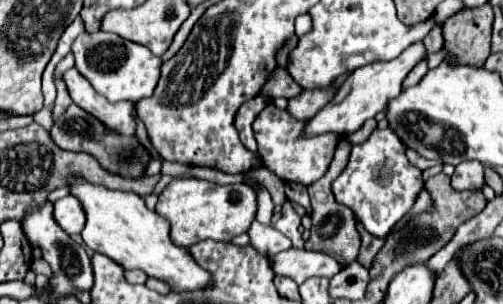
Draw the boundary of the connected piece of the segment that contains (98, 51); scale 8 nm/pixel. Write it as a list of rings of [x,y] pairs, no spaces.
[[[83,32],[75,38],[73,42],[73,54],[77,60],[77,70],[91,82],[91,86],[103,94],[107,100],[111,102],[119,102],[119,100],[129,100],[129,102],[139,102],[141,98],[149,98],[157,86],[159,80],[159,68],[161,68],[161,58],[155,56],[147,46],[123,40],[117,34],[111,32]]]

